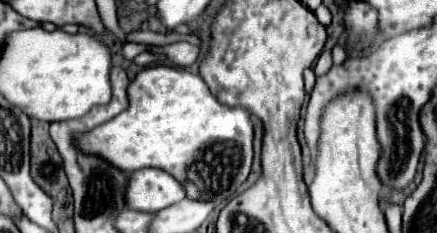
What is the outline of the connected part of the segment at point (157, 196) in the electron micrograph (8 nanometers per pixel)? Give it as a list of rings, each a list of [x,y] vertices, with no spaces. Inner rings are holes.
[[[140,169],[130,173],[124,189],[126,207],[146,213],[156,213],[184,197],[186,195],[180,183],[160,169]]]

